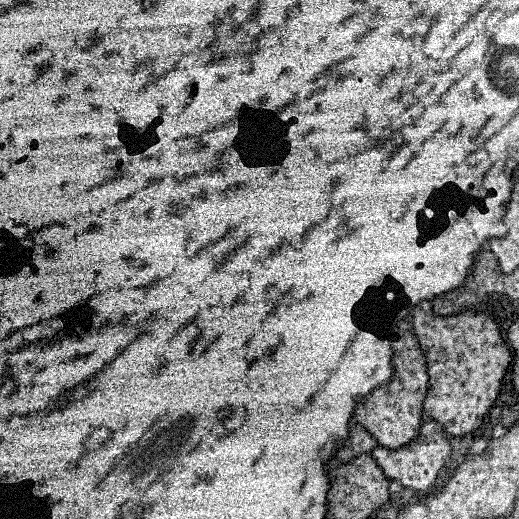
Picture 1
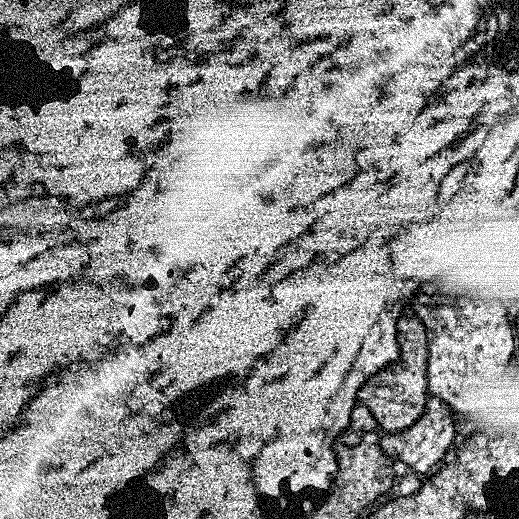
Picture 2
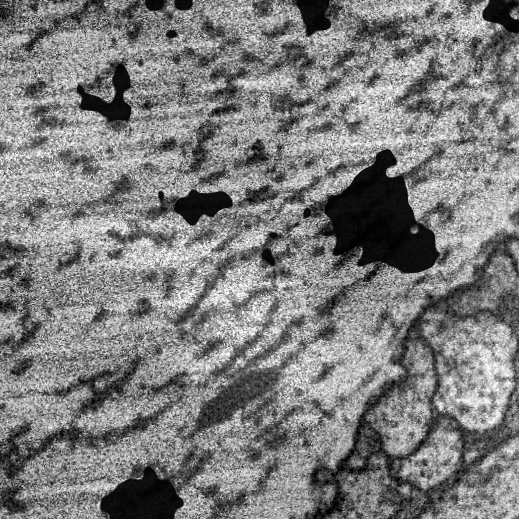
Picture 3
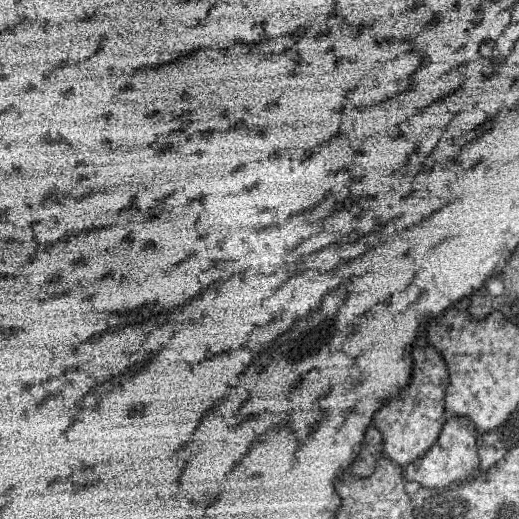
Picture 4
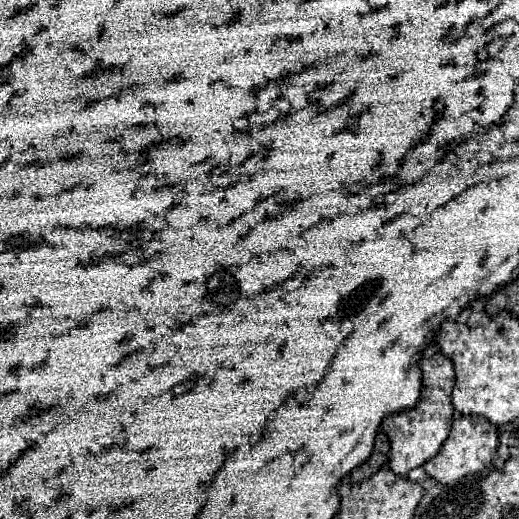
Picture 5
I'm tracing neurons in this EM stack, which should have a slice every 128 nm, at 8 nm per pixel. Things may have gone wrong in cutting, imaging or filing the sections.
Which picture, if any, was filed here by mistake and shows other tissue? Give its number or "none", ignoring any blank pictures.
none

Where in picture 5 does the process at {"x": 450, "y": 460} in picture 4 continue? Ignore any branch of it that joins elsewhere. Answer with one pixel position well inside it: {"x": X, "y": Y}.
{"x": 472, "y": 442}

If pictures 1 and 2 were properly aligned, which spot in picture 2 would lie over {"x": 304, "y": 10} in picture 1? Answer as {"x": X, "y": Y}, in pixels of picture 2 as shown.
{"x": 290, "y": 3}

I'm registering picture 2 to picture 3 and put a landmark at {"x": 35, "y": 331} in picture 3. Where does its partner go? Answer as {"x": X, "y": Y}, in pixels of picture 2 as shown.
{"x": 36, "y": 351}

